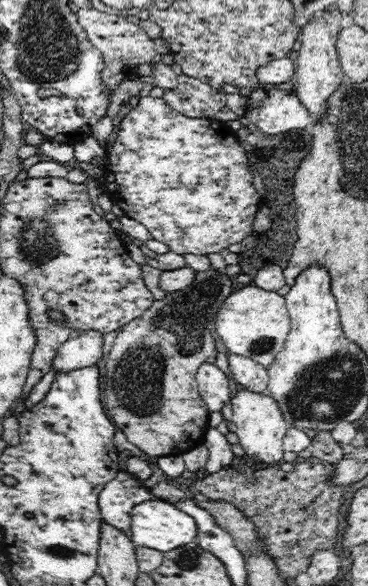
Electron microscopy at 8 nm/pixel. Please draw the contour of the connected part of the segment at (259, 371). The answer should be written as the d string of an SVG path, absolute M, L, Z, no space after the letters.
M228 353L229 368L237 384L244 386L244 390L258 394L268 393L269 376L267 368L253 359L243 355Z

